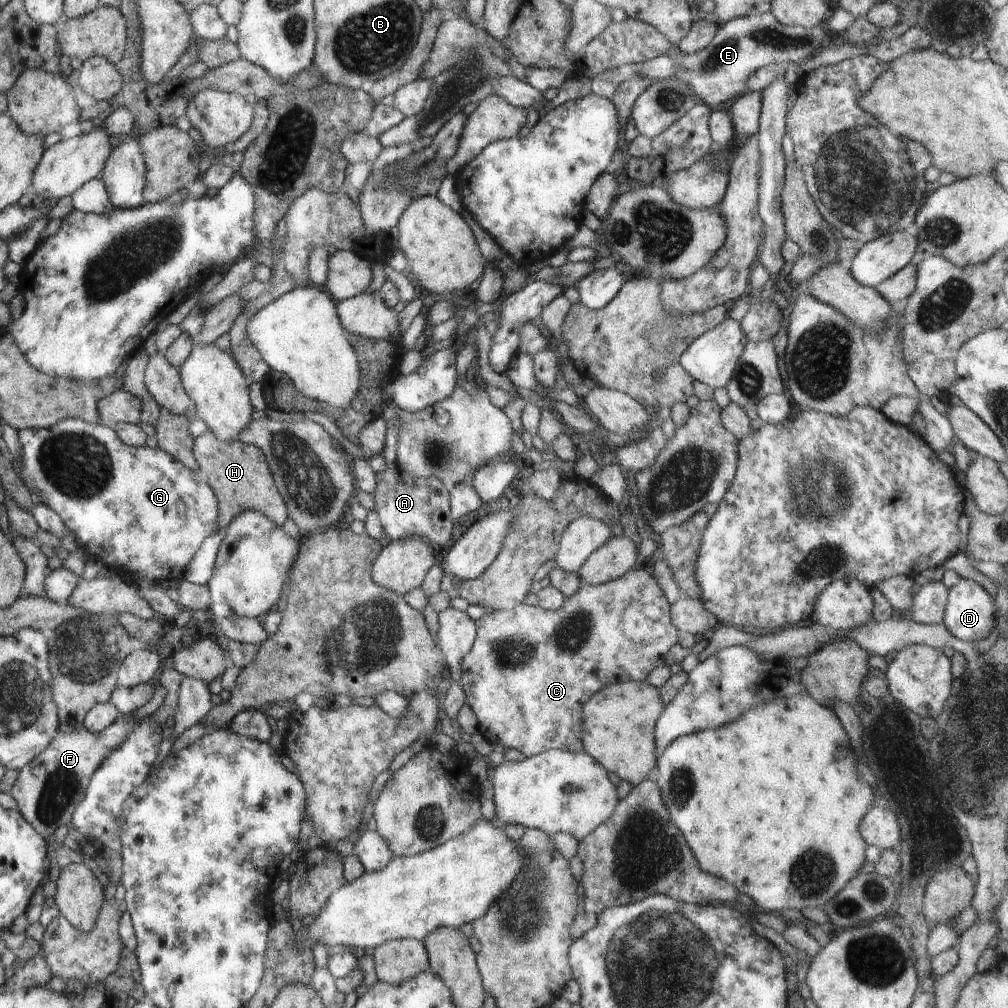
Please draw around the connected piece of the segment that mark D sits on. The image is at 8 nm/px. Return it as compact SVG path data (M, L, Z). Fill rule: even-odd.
M960 579L949 588L943 618L948 630L960 640L976 644L996 626L995 600L972 579Z

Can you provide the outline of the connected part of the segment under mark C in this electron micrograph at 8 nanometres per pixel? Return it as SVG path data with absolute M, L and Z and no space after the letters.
M630 570L604 584L593 585L582 582L578 590L564 600L564 604L555 611L526 603L517 604L514 608L501 611L487 612L480 620L475 621L477 633L472 648L464 655L461 662L462 676L459 685L462 687L469 704L480 722L480 733L491 742L498 741L505 748L522 751L524 756L540 754L547 750L560 749L563 751L578 752L584 750L582 739L582 716L583 706L602 687L616 684L620 681L644 681L647 676L657 667L664 664L664 658L668 650L678 643L678 629L672 624L670 604L658 586L656 579L646 570Z

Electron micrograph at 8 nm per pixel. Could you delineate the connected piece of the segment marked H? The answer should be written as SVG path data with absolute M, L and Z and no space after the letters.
M207 428L194 441L194 455L201 472L205 474L204 478L216 492L220 528L227 528L232 518L246 510L264 512L264 516L270 517L277 525L284 524L289 512L260 448L242 442L240 438L221 441Z

